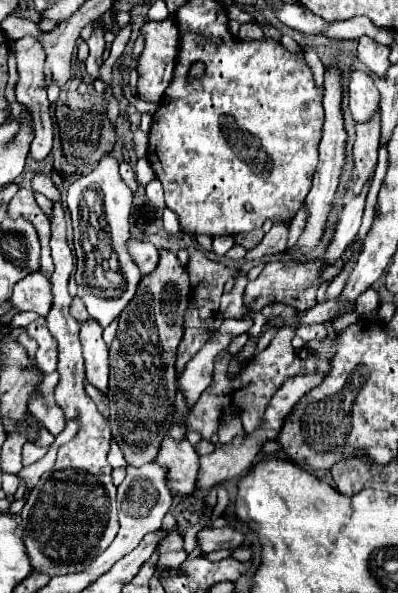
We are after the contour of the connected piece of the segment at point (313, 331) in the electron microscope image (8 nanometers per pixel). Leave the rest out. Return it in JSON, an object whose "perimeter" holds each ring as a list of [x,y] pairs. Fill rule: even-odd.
{"perimeter":[[[304,324],[296,330],[296,336],[300,336],[302,340],[312,340],[312,338],[324,338],[328,334],[324,324]]]}

